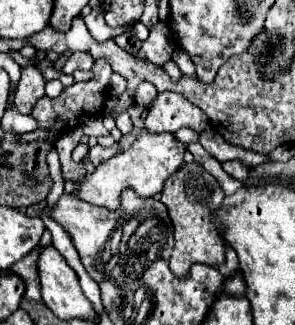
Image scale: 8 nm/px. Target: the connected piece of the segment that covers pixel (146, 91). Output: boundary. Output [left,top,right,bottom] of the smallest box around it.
[135,82,157,108]

